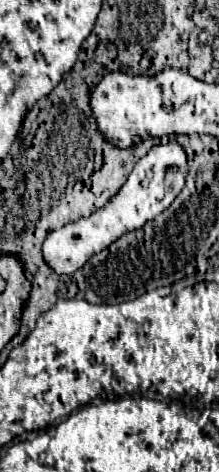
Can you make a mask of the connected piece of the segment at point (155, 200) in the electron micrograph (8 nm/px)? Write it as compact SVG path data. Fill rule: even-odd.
M175 140L163 142L153 146L131 170L125 186L119 190L115 198L101 210L93 212L89 218L81 218L73 224L63 226L61 230L55 230L49 234L49 238L43 242L43 254L45 262L53 266L57 274L73 274L77 268L81 268L93 252L99 252L107 248L111 242L115 242L121 234L127 230L141 228L147 220L153 220L157 214L161 214L165 208L171 206L175 196L185 186L185 178L189 174L187 154L183 146Z

